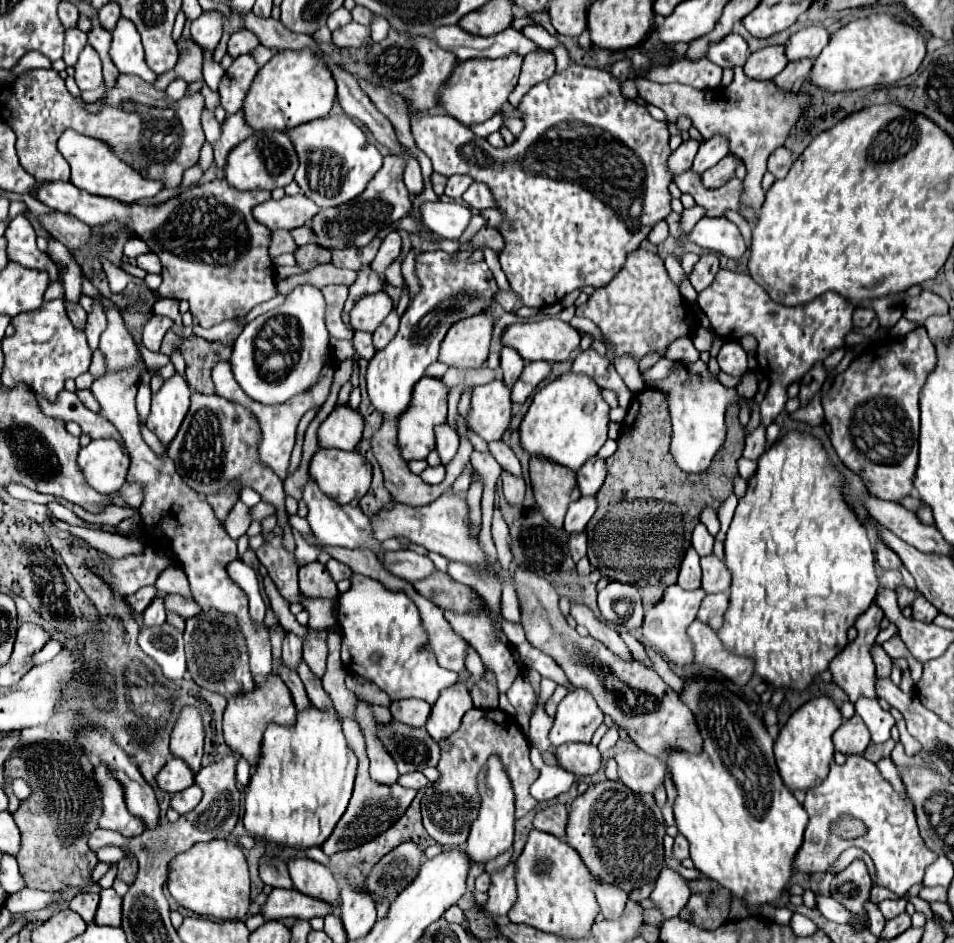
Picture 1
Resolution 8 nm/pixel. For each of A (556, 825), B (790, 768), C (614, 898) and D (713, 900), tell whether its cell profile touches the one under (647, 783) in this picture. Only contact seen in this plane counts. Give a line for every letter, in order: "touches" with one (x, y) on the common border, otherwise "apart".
A: apart
B: apart
C: apart
D: apart

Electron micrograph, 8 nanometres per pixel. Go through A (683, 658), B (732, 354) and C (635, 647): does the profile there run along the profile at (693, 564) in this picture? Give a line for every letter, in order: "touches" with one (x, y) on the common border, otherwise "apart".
A: touches (686, 588)
B: apart
C: apart

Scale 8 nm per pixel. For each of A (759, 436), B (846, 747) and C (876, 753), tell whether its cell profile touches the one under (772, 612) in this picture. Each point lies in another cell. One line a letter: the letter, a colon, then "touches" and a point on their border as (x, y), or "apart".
A: touches (761, 453)
B: apart
C: apart

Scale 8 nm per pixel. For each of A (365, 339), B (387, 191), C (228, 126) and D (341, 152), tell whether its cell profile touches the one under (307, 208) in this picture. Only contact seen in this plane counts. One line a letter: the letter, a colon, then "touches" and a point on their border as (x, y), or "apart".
A: apart
B: touches (315, 214)
C: apart
D: touches (311, 199)

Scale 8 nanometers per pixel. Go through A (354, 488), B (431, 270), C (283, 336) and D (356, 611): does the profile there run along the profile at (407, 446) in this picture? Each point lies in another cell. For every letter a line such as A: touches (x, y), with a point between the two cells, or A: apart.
A: apart
B: touches (410, 398)
C: apart
D: apart

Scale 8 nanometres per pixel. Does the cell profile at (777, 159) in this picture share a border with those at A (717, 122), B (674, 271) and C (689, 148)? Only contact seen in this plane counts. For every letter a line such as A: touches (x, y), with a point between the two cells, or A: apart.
A: touches (770, 154)
B: apart
C: apart

